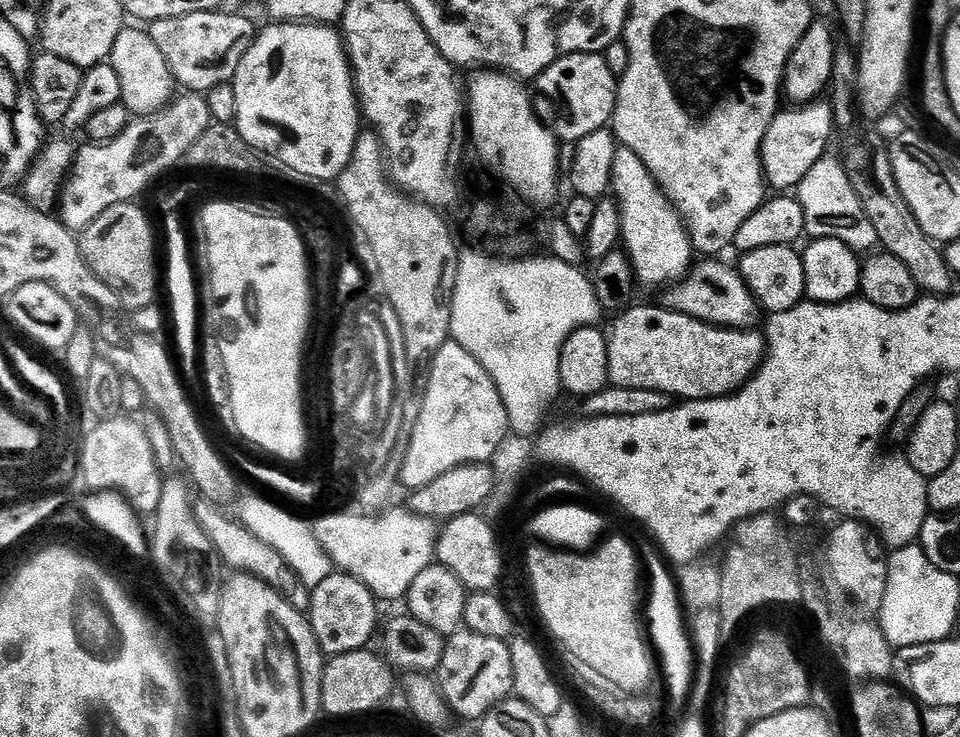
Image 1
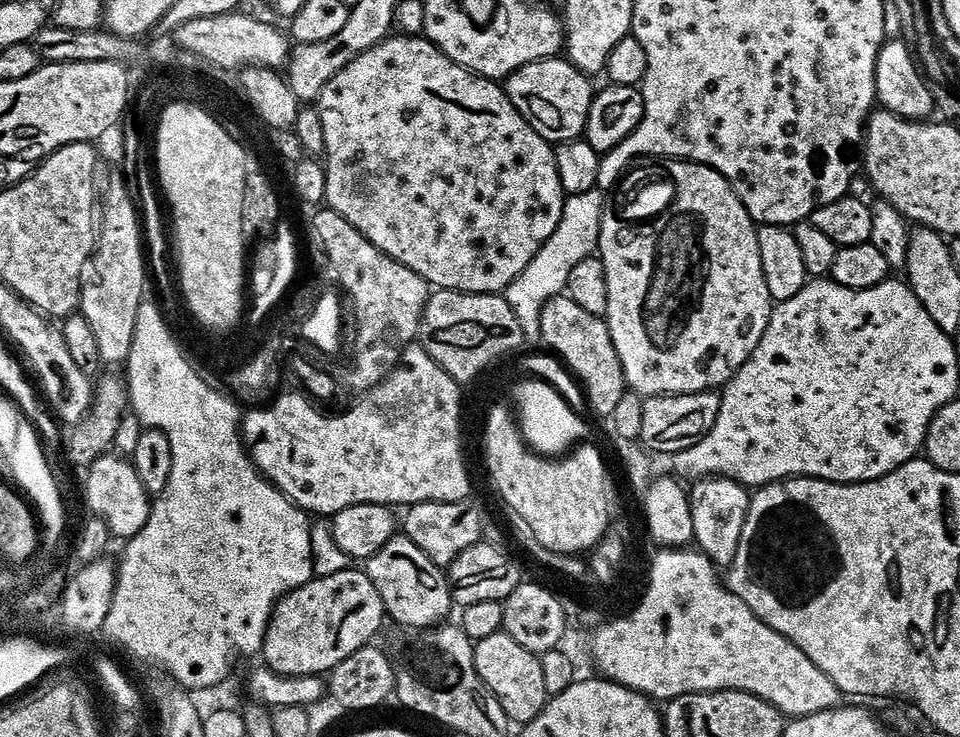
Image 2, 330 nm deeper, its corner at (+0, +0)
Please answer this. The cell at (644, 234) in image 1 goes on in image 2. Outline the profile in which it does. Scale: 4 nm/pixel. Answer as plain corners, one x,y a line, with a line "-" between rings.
686,160
652,162
649,168
636,166
621,179
604,205
600,223
600,247
598,255
606,266
606,290
608,291
607,322
610,338
614,338
614,350
622,362
624,383
640,397
681,396
694,392
711,392
729,384
736,371
744,365
762,340
766,326
772,317
774,301
766,286
766,274
762,274
762,256
758,250
758,225
742,206
738,194
720,174
704,164
693,164

